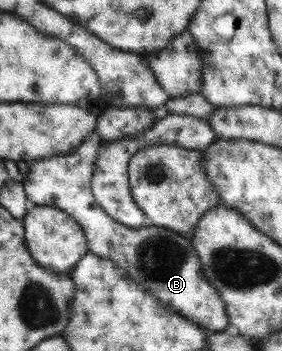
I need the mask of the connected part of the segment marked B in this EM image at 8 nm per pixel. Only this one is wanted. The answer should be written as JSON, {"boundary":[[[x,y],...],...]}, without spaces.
{"boundary":[[[93,131],[72,153],[26,164],[21,184],[30,205],[54,206],[65,211],[83,229],[87,249],[92,254],[113,261],[128,279],[155,295],[174,313],[206,326],[211,332],[226,330],[229,319],[224,300],[202,273],[198,254],[189,236],[150,224],[138,229],[128,227],[112,219],[96,203],[91,179],[100,145],[101,139]]]}

